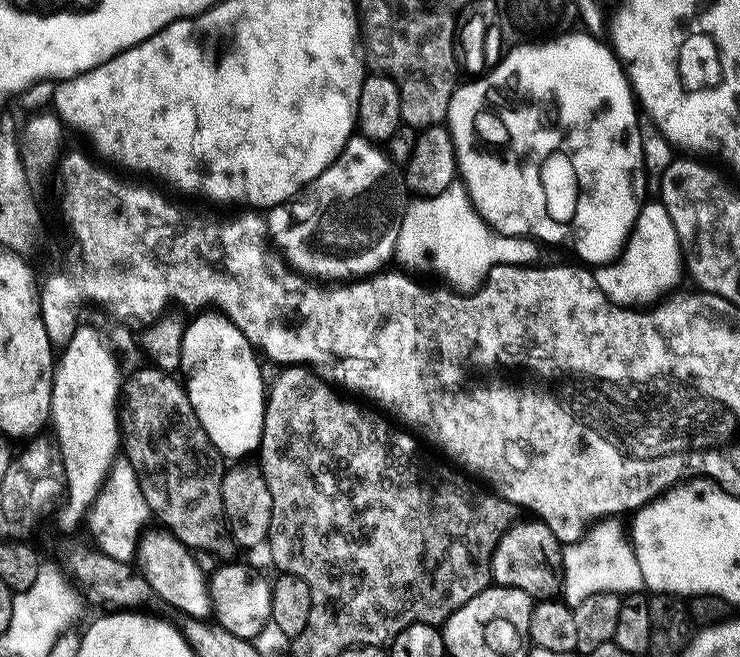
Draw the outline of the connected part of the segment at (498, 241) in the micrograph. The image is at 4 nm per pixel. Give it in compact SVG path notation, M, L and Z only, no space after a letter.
M453 182L450 186L446 186L446 190L442 190L442 194L421 196L413 201L413 204L411 201L405 207L396 243L395 259L401 260L405 264L401 264L405 269L421 268L424 272L433 272L434 275L444 279L441 281L447 287L457 292L471 294L484 283L488 273L500 264L535 265L539 261L536 259L542 251L541 245L527 236L504 236L501 232L495 232L472 205L472 199L468 196L468 190L463 183Z

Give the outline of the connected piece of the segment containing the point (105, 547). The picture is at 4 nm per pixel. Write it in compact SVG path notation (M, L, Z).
M117 457L86 517L86 529L88 528L94 540L93 545L97 551L110 558L130 562L135 557L136 548L144 534L142 528L149 518L150 513L133 467L127 457Z

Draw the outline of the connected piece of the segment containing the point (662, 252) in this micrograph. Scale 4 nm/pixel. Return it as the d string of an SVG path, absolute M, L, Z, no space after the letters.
M653 202L639 205L636 224L622 251L609 264L597 267L594 275L600 292L606 294L608 300L625 306L646 306L671 293L677 287L675 284L680 280L680 272L682 276L680 239L674 230L674 222L670 222L664 204Z

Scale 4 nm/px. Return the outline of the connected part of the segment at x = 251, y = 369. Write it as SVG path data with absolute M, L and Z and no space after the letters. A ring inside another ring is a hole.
M206 310L193 316L196 317L183 327L179 367L181 375L184 374L182 382L191 408L221 457L228 459L242 458L250 453L253 455L260 447L264 432L266 402L266 380L262 378L259 357L249 340L224 315L215 310Z

